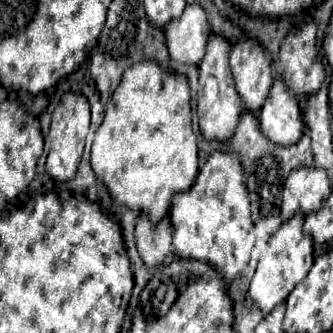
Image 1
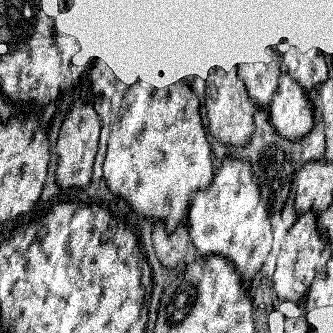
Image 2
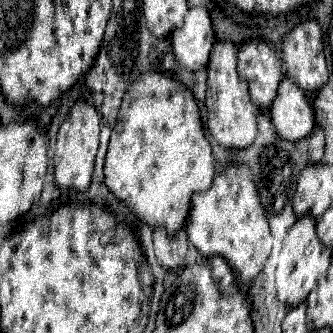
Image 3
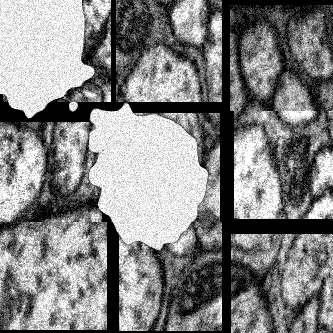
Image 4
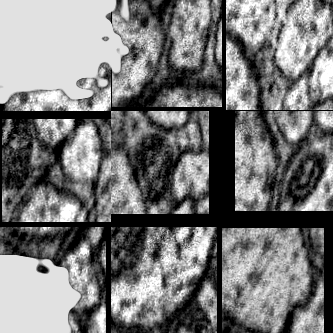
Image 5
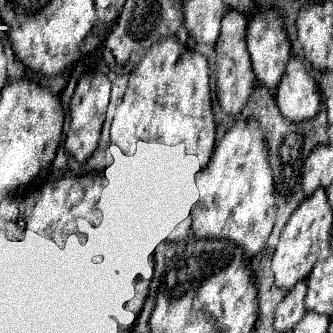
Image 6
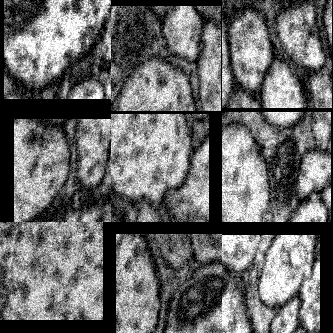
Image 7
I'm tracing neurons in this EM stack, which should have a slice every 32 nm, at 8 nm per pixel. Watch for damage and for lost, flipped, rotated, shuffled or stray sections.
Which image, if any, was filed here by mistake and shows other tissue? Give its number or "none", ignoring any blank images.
none

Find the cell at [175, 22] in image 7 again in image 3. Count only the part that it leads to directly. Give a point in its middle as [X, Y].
[192, 44]

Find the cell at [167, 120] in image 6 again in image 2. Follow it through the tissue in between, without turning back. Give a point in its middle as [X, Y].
[158, 153]

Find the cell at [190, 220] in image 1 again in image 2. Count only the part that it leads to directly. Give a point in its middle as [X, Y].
[229, 219]

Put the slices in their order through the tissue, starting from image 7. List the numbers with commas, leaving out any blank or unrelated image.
7, 4, 6, 1, 5, 2, 3

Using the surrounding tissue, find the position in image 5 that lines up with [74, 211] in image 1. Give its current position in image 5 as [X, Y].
[202, 101]

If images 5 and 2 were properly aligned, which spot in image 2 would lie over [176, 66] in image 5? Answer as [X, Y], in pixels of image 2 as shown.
[64, 182]

